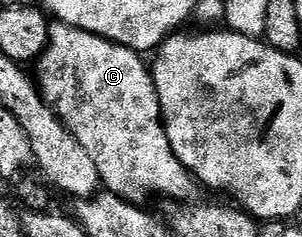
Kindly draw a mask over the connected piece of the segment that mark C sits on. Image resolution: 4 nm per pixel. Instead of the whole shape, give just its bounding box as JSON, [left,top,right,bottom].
[35,21,195,204]

